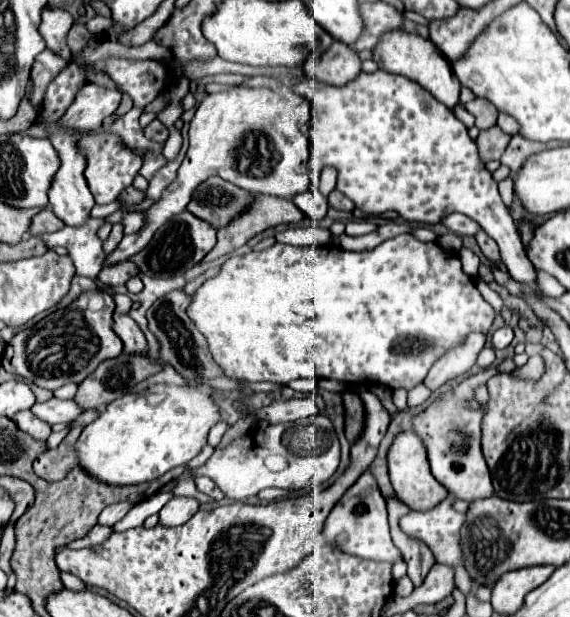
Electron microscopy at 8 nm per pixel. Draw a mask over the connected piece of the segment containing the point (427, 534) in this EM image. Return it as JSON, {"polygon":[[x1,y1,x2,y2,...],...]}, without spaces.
{"polygon":[[447,497,445,501,441,501,437,507,429,509,429,511,411,511,409,515,405,515,405,519,401,519,401,529,407,535,413,535,415,539,421,539,429,545,429,549,433,551,437,563,445,563,445,565,453,565,457,571,457,589,467,593,471,589,471,579,469,573,465,571,465,567,461,565,461,547,459,547,459,529,465,523,465,513,459,513,453,509,453,499]]}

